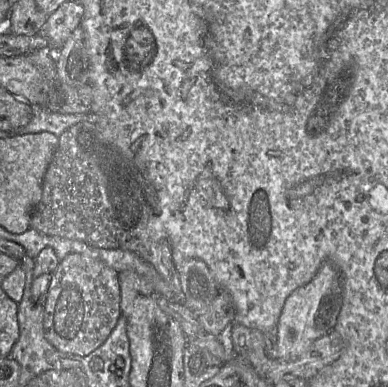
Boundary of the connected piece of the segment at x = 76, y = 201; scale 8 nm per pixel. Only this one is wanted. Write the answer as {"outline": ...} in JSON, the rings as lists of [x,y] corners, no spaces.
{"outline":[[[81,121],[59,136],[58,148],[46,170],[42,197],[31,212],[30,228],[49,236],[79,240],[98,248],[132,251],[151,264],[167,283],[175,294],[170,300],[185,303],[169,241],[155,240],[149,234],[152,216],[152,206],[142,188],[142,182],[137,181],[137,173],[126,167],[122,157],[100,137],[91,121]]]}

